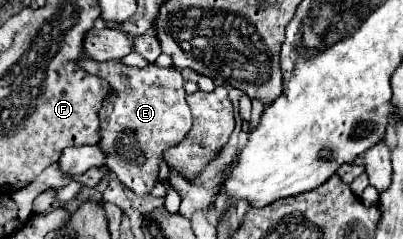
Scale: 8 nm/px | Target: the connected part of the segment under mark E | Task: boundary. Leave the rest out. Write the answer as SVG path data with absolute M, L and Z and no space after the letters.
M81 58L77 62L85 72L107 80L111 92L101 106L101 146L105 154L105 166L117 174L117 178L135 194L151 192L159 176L161 154L183 140L191 128L191 112L185 102L183 76L171 68L147 66L133 68L121 60L97 62Z

